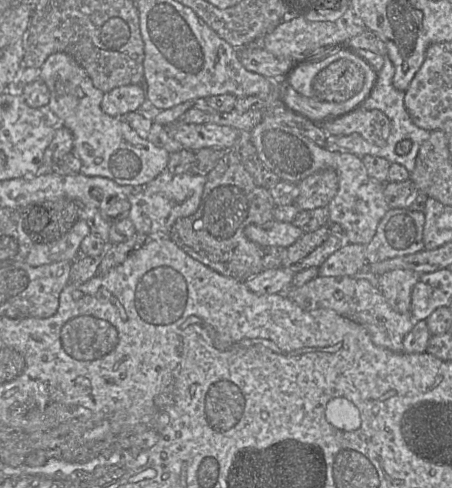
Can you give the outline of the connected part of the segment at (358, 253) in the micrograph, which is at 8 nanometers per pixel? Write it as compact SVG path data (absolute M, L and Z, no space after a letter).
M345 244L331 254L319 267L318 276L353 276L367 266L366 245Z

